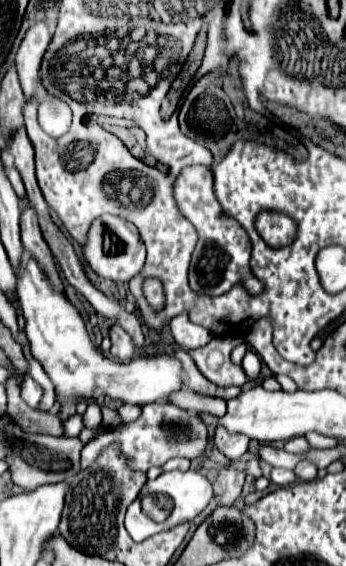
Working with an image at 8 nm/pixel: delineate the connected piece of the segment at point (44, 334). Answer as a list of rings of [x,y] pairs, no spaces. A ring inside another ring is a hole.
[[[23,256],[23,264],[17,272],[17,296],[23,308],[25,334],[31,344],[31,354],[41,362],[43,370],[55,384],[57,396],[63,398],[97,398],[111,396],[121,402],[145,406],[151,402],[163,402],[173,392],[183,390],[183,368],[171,354],[141,356],[131,362],[107,360],[89,340],[79,310],[67,300],[63,292],[57,292],[43,272],[41,264],[33,256]]]

